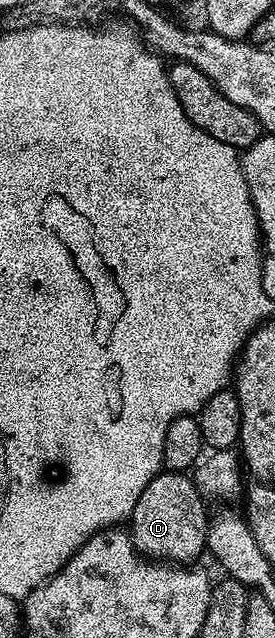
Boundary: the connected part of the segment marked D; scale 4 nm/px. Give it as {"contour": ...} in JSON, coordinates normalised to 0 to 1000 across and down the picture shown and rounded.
{"contour":[[[585,737],[516,766],[502,792],[487,792],[473,815],[480,853],[513,870],[622,882],[629,886],[698,886],[756,856],[756,821],[764,801],[753,801],[749,784],[713,765],[709,749],[662,738]]]}

